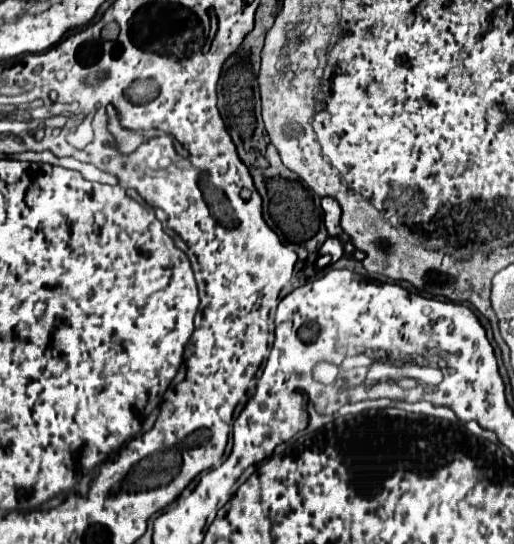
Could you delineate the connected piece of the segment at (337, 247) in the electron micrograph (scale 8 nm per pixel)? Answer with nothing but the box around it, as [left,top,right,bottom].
[321,237,343,261]

